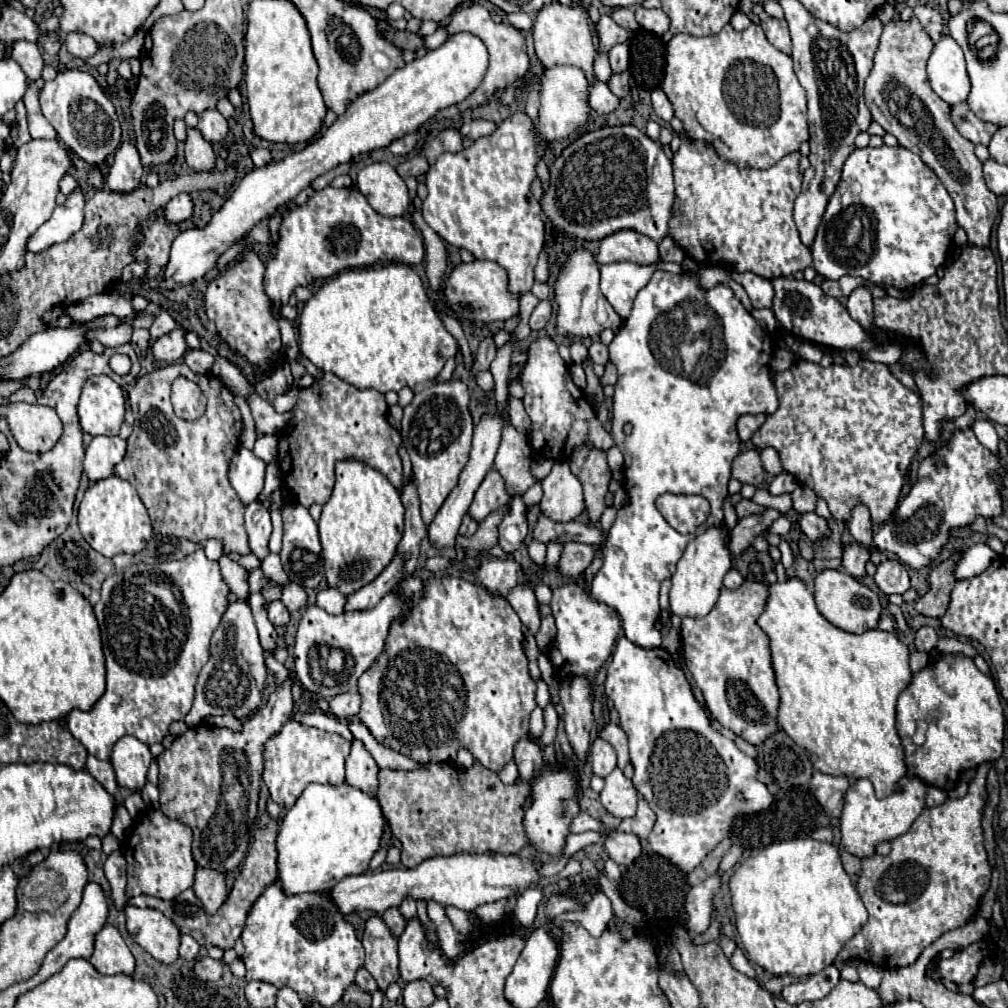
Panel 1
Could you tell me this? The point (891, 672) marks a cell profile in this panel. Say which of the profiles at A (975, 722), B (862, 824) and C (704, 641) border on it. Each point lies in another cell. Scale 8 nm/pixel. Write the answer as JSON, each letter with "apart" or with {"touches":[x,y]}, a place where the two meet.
{"A":{"touches":[895,724]},"B":{"touches":[874,788]},"C":{"touches":[770,655]}}

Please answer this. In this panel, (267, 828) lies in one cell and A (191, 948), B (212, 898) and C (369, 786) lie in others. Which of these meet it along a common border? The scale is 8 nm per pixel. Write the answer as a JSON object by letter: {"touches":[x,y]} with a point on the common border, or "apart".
{"A":{"touches":[192,937]},"B":{"touches":[205,907]},"C":"apart"}

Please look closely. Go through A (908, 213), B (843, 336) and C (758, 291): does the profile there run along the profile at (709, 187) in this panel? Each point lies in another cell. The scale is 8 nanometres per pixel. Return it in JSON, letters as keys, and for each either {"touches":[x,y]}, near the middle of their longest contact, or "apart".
{"A":{"touches":[811,256]},"B":{"touches":[782,275]},"C":{"touches":[747,270]}}

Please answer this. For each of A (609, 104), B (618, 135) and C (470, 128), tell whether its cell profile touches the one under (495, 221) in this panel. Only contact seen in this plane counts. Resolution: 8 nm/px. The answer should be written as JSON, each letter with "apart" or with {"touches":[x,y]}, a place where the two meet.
{"A":{"touches":[587,99]},"B":{"touches":[541,209]},"C":{"touches":[486,135]}}

